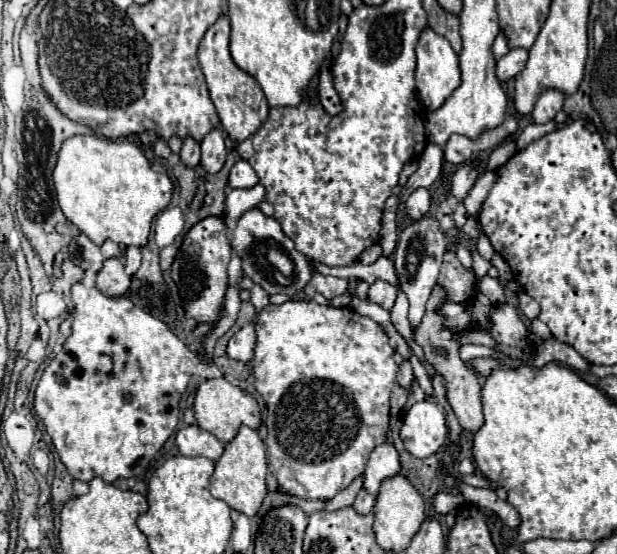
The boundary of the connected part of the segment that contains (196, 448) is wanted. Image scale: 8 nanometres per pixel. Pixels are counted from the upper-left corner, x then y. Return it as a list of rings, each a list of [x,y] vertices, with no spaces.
[[[196,424],[184,426],[176,432],[176,446],[182,456],[204,456],[212,462],[216,462],[224,452],[224,444]]]

